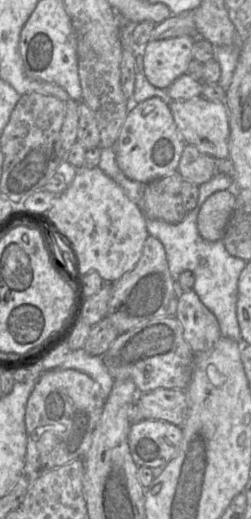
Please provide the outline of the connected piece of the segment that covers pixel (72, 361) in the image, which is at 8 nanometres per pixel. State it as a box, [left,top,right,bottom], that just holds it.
[56,348,114,402]

